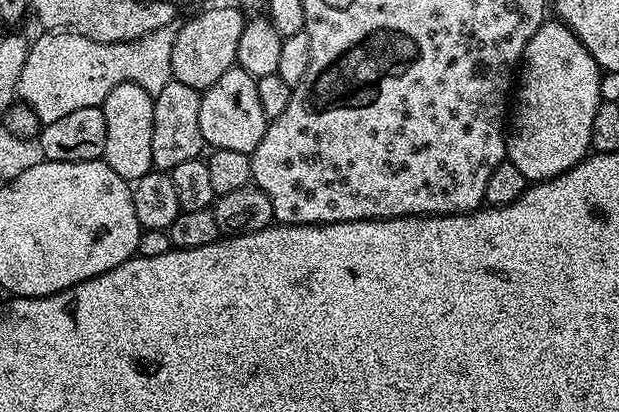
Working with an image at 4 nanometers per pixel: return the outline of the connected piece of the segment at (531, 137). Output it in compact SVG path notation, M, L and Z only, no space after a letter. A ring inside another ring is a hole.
M543 22L536 36L528 40L522 53L520 77L516 82L518 111L515 114L513 111L512 125L506 140L506 157L509 162L516 164L516 168L520 168L520 172L524 172L527 183L543 182L560 176L591 153L592 116L596 116L600 101L601 79L600 67L592 52L588 52L588 48L584 48L584 44L580 44L576 35L562 22Z

